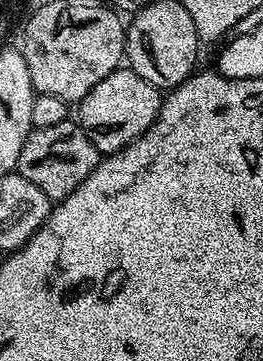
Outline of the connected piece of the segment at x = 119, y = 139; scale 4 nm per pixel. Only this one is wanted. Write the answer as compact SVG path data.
M120 66L101 78L101 82L97 82L97 86L93 86L93 90L89 90L89 94L78 101L77 123L100 154L120 152L132 144L146 128L153 126L160 103L160 89L145 82L145 78L141 78L141 74L137 74L131 67Z

